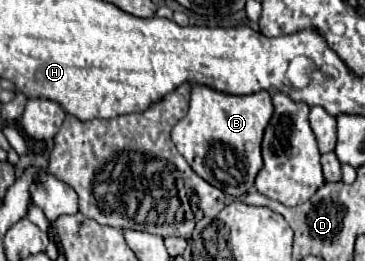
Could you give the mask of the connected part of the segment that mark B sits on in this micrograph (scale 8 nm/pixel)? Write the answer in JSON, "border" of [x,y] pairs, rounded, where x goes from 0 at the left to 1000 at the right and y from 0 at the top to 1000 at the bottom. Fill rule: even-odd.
{"border":[[[534,322],[523,345],[518,429],[468,498],[468,536],[512,628],[562,697],[622,751],[655,759],[699,720],[699,674],[721,636],[715,536],[742,444],[748,398],[726,345],[682,368],[633,368],[573,330]]]}

